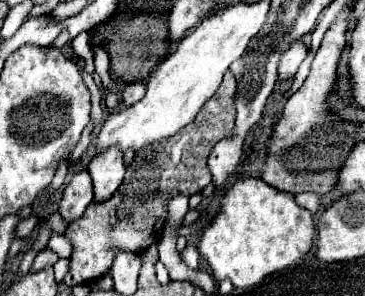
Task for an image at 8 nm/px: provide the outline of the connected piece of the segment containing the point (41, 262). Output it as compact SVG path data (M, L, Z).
M44 250L44 252L40 252L38 256L36 256L36 260L34 260L34 264L32 264L32 272L38 272L38 270L44 270L46 266L52 266L54 262L58 260L58 256L52 252L52 250Z

